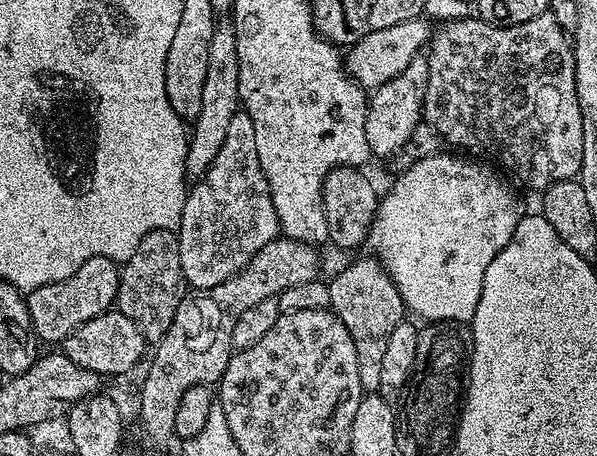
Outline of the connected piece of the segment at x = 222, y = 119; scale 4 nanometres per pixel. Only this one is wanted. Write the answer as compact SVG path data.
M217 26L211 44L208 47L207 74L204 75L203 103L197 119L192 121L188 133L189 145L185 159L185 175L189 178L200 178L215 162L215 154L219 154L219 146L223 146L223 138L227 138L227 126L231 126L231 118L242 107L239 94L239 54L235 46L235 34L232 27Z

